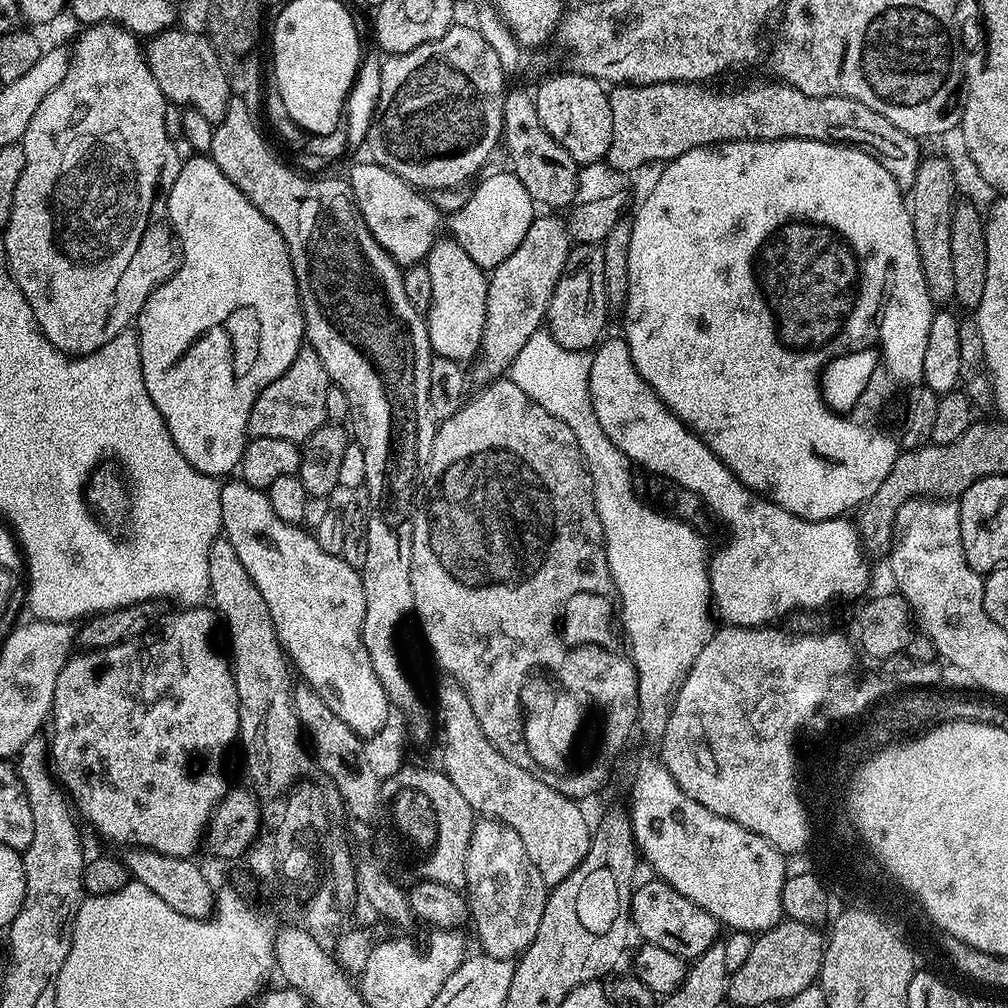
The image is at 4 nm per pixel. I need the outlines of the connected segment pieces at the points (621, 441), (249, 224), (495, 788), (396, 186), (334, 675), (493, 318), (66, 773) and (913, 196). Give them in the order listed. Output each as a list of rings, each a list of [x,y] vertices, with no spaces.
[[[609,335],[607,338],[601,339],[598,347],[591,353],[592,361],[590,362],[590,402],[594,410],[594,418],[598,418],[598,426],[602,426],[602,434],[606,434],[609,442],[616,447],[633,465],[641,464],[648,472],[657,472],[660,476],[672,480],[673,485],[690,490],[694,494],[698,494],[701,501],[709,513],[713,517],[716,516],[722,523],[728,527],[728,532],[732,537],[717,550],[711,553],[710,559],[707,561],[708,566],[708,590],[710,593],[711,603],[720,611],[720,616],[725,625],[733,628],[758,628],[763,629],[765,626],[772,626],[779,616],[788,616],[791,612],[796,612],[799,608],[824,608],[827,604],[832,604],[835,600],[852,600],[855,596],[863,597],[864,591],[868,588],[868,560],[869,557],[864,555],[862,545],[860,543],[860,533],[855,530],[853,521],[848,518],[837,518],[834,520],[804,520],[801,516],[790,514],[782,506],[778,506],[774,501],[769,500],[767,496],[761,496],[759,492],[751,492],[743,483],[713,453],[702,443],[700,437],[683,424],[673,412],[662,403],[654,394],[654,390],[647,384],[638,374],[638,370],[634,366],[634,362],[630,358],[630,350],[628,344],[619,335]]]
[[[194,154],[185,161],[178,170],[178,176],[174,184],[170,186],[168,195],[171,226],[175,229],[175,235],[182,241],[182,263],[171,277],[157,285],[155,291],[149,294],[134,324],[135,331],[140,337],[140,357],[144,367],[144,378],[148,381],[150,398],[154,406],[158,406],[158,414],[162,414],[170,430],[170,438],[174,438],[174,446],[182,450],[182,458],[186,458],[186,462],[190,462],[190,466],[194,466],[194,470],[202,474],[228,478],[239,469],[240,459],[244,457],[248,419],[258,394],[262,394],[262,390],[266,390],[266,386],[270,386],[274,378],[282,378],[282,374],[290,370],[290,362],[294,362],[298,350],[305,347],[304,311],[300,305],[294,266],[290,262],[290,254],[286,250],[286,242],[282,234],[278,234],[274,222],[270,222],[270,218],[266,218],[266,214],[262,214],[262,210],[258,210],[258,206],[254,206],[254,202],[250,202],[246,194],[242,194],[242,190],[238,190],[238,186],[234,186],[234,182],[230,182],[226,174],[222,174],[222,170],[218,170],[211,155]]]
[[[447,682],[436,692],[436,720],[440,723],[440,760],[442,771],[458,786],[458,794],[466,798],[472,811],[484,818],[500,820],[518,838],[522,838],[522,846],[526,846],[526,854],[530,854],[530,862],[538,866],[538,874],[549,886],[560,884],[586,858],[586,850],[590,850],[593,829],[588,828],[588,820],[584,817],[581,805],[570,796],[563,796],[551,783],[539,780],[536,772],[527,772],[518,766],[516,761],[506,758],[486,738],[480,723],[474,718],[474,710],[470,710],[470,702],[466,694],[455,682]]]
[[[365,162],[365,164],[353,166],[350,183],[356,204],[360,208],[370,234],[374,234],[376,241],[392,255],[396,264],[404,266],[410,260],[408,257],[408,224],[424,224],[420,228],[421,234],[428,239],[428,242],[437,239],[436,227],[442,219],[441,213],[423,191],[407,184],[398,174],[386,170],[380,164]]]
[[[232,478],[221,483],[220,501],[223,539],[234,546],[246,574],[250,574],[250,582],[258,586],[258,594],[262,594],[266,610],[270,610],[276,636],[299,677],[311,685],[322,702],[326,702],[326,706],[330,706],[330,710],[334,710],[334,714],[338,714],[338,718],[357,736],[369,738],[378,735],[390,719],[390,701],[386,690],[382,690],[382,682],[378,682],[378,674],[374,674],[370,654],[362,639],[362,622],[366,610],[363,575],[357,568],[348,565],[341,555],[322,550],[311,531],[299,524],[282,522],[282,518],[274,514],[274,506],[270,506],[270,498],[265,489]]]
[[[542,214],[533,220],[522,245],[489,273],[483,338],[475,366],[470,370],[475,383],[499,379],[511,367],[518,351],[526,346],[530,335],[541,329],[553,290],[567,269],[571,246],[567,225],[561,219]]]
[[[184,606],[179,610],[172,612],[163,617],[155,626],[149,627],[139,638],[133,639],[126,644],[115,644],[109,648],[103,648],[97,652],[81,651],[79,654],[69,656],[66,666],[62,666],[62,674],[58,674],[58,682],[54,686],[54,702],[52,703],[52,714],[50,717],[50,728],[52,724],[52,736],[50,735],[50,760],[54,765],[54,771],[62,781],[63,787],[67,789],[71,799],[74,801],[75,807],[78,809],[79,815],[92,823],[92,828],[104,840],[109,840],[112,844],[124,844],[128,848],[149,848],[158,854],[166,854],[167,856],[186,856],[195,857],[196,851],[202,848],[202,841],[205,839],[208,831],[208,819],[211,818],[212,812],[220,805],[221,801],[228,795],[230,785],[224,777],[224,755],[228,752],[231,744],[237,743],[240,734],[240,703],[238,702],[238,686],[234,682],[234,674],[232,673],[232,665],[229,657],[226,655],[225,649],[216,641],[216,628],[218,632],[218,616],[211,607],[208,606]]]
[[[925,155],[921,159],[918,174],[907,193],[906,203],[914,226],[914,242],[918,246],[922,274],[926,278],[926,290],[930,294],[933,305],[951,305],[956,295],[950,254],[950,218],[952,209],[958,203],[958,197],[956,197],[956,176],[952,173],[951,166],[942,157]]]

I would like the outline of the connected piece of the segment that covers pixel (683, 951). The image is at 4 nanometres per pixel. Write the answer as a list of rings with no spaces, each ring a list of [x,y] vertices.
[[[651,878],[645,884],[637,883],[632,894],[632,907],[630,909],[630,924],[645,944],[662,946],[662,950],[670,950],[670,954],[683,956],[685,961],[691,962],[717,943],[717,920],[702,906],[690,902],[674,886],[665,880]]]

